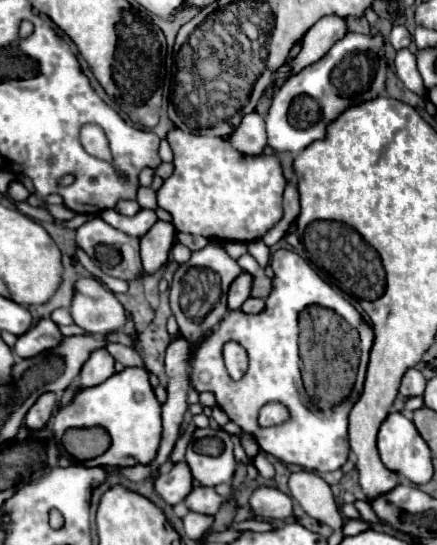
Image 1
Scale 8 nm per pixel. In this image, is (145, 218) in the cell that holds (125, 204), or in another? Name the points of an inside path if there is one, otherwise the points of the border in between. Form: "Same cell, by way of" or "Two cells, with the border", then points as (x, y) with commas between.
Two cells, with the border (116, 208), (116, 211), (118, 211), (118, 213), (127, 216), (134, 216), (141, 209)

